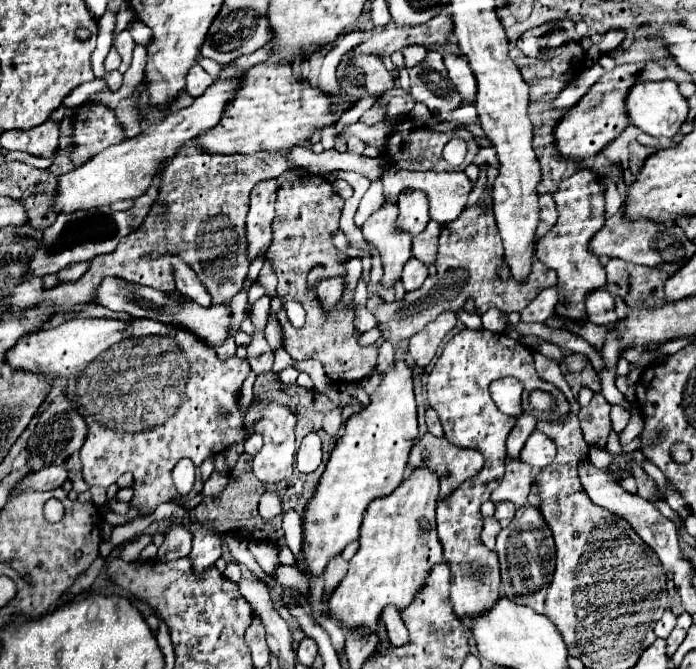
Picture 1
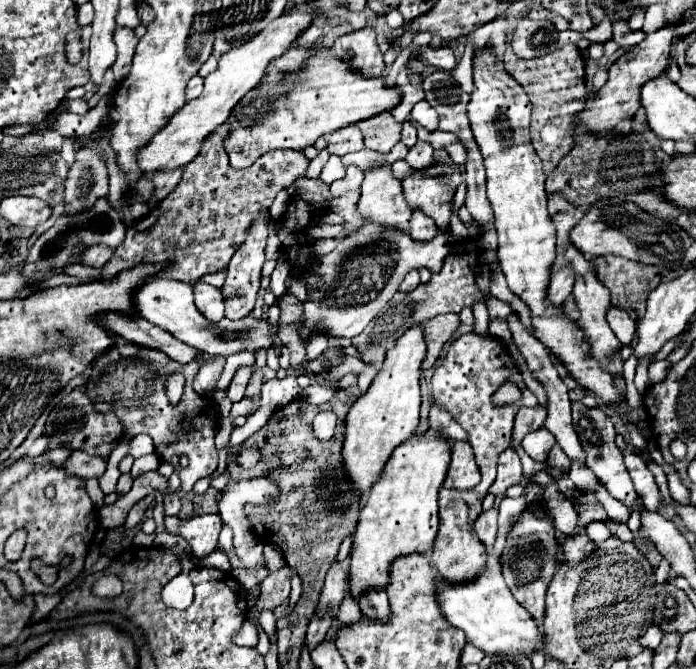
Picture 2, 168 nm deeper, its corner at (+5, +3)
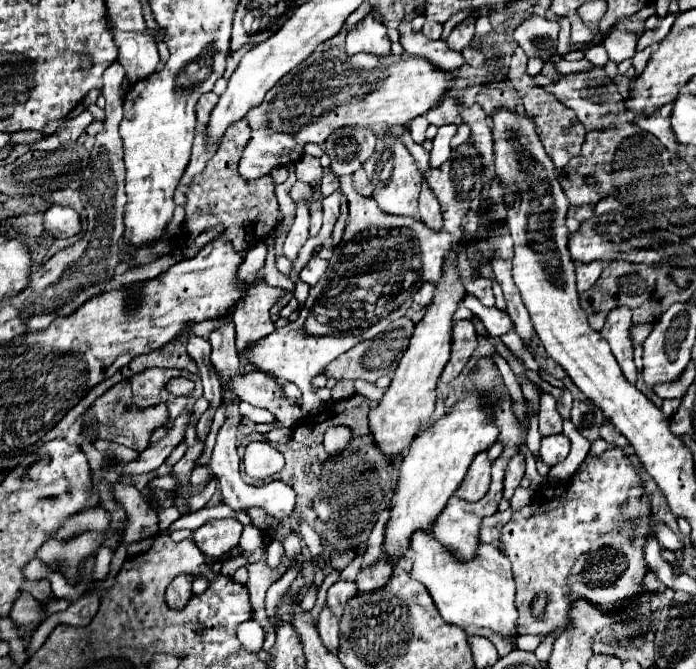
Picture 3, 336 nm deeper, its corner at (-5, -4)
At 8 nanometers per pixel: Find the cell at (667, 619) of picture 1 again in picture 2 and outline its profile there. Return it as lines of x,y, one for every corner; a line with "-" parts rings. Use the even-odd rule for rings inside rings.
652,624
648,630
646,630
646,634
640,638
640,644
644,646
644,648
656,648
658,644
660,644
660,640
662,640
662,628
658,626
658,624

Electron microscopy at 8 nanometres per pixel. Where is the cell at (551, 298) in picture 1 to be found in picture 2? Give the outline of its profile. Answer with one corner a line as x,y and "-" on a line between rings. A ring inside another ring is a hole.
560,270
556,274
552,274
548,290
546,290
546,300
552,306
560,306
572,292
572,282
574,282
574,274
572,270

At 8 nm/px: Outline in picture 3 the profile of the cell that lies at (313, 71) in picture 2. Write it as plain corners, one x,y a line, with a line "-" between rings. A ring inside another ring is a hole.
342,49
334,51
316,51
312,53
294,73
286,75
264,99
262,105
250,109
246,115
248,125
252,129
252,137
248,145
244,147
242,159
240,159
240,173
246,179
258,179
270,169
280,167
280,165
292,165
300,161
304,155
304,145
308,143
318,143
322,145
326,137
342,127
370,127
370,125
406,125
414,117
424,115
426,111
434,109
444,95
454,87
454,75
438,69
430,61
422,57
412,57
412,55
386,55
386,57
376,57
372,53
358,53
354,57
346,55

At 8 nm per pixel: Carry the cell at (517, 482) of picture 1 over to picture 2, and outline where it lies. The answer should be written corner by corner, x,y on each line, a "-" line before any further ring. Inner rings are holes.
508,448
500,454
498,460
498,476
494,480
494,484
490,486
490,494
494,496
502,496
506,492
506,488
518,484
522,480
522,464
520,458
516,454
516,450

